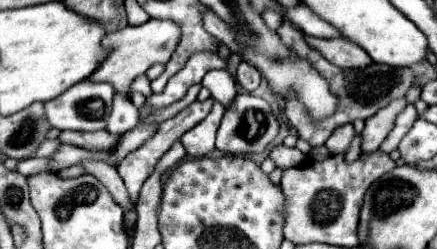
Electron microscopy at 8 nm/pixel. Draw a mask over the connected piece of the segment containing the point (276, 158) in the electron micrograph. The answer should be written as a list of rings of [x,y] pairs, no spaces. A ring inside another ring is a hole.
[[[278,145],[278,147],[272,149],[270,159],[276,163],[276,167],[288,169],[288,167],[298,167],[300,163],[304,163],[306,161],[306,155],[300,153],[298,149],[290,149],[290,147]]]

